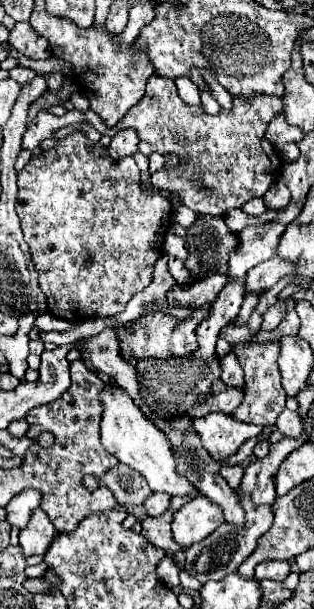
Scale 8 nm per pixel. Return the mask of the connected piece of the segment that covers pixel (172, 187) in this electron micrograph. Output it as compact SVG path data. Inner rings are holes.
M152 75L148 79L142 101L138 101L138 105L134 105L134 109L130 109L130 113L114 129L108 129L108 125L104 125L98 113L94 113L92 109L84 113L68 111L62 117L40 113L30 125L28 133L24 133L22 137L22 151L34 151L42 139L50 137L52 131L74 123L86 123L108 137L116 137L118 129L134 129L140 137L138 151L142 151L144 155L158 151L162 155L174 153L180 157L180 165L176 169L154 173L156 189L176 193L182 203L196 213L226 215L228 209L242 209L246 201L264 197L270 185L278 179L282 159L264 137L264 131L270 119L280 111L284 111L280 97L258 95L250 103L234 99L230 109L222 109L220 115L208 115L202 107L190 107L180 99L174 79ZM192 179L202 179L202 187L192 185Z

